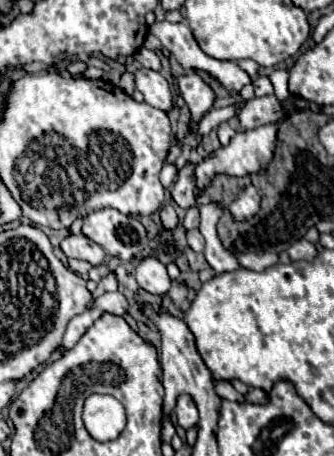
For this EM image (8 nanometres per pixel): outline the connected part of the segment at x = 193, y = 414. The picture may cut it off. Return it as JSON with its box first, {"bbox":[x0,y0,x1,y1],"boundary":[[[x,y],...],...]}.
{"bbox":[175,395,199,429],"boundary":[[[181,395],[177,399],[177,407],[175,407],[175,415],[177,415],[177,421],[183,429],[189,429],[193,425],[197,425],[199,421],[199,413],[197,413],[197,407],[195,407],[195,401],[189,397],[189,395]]]}

